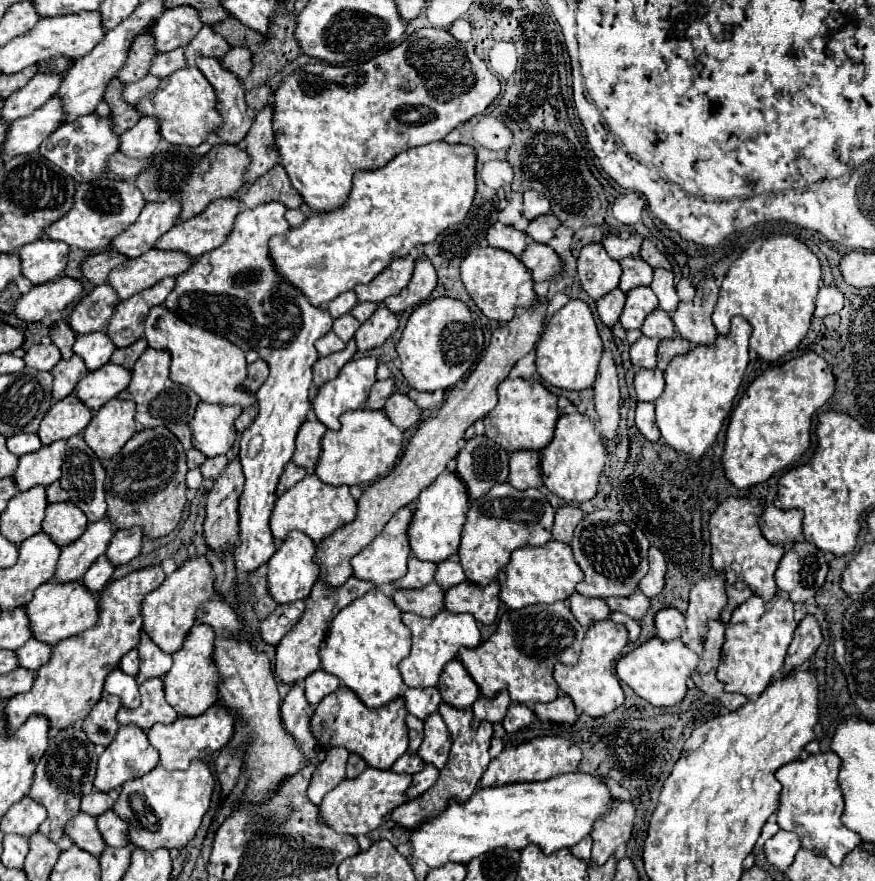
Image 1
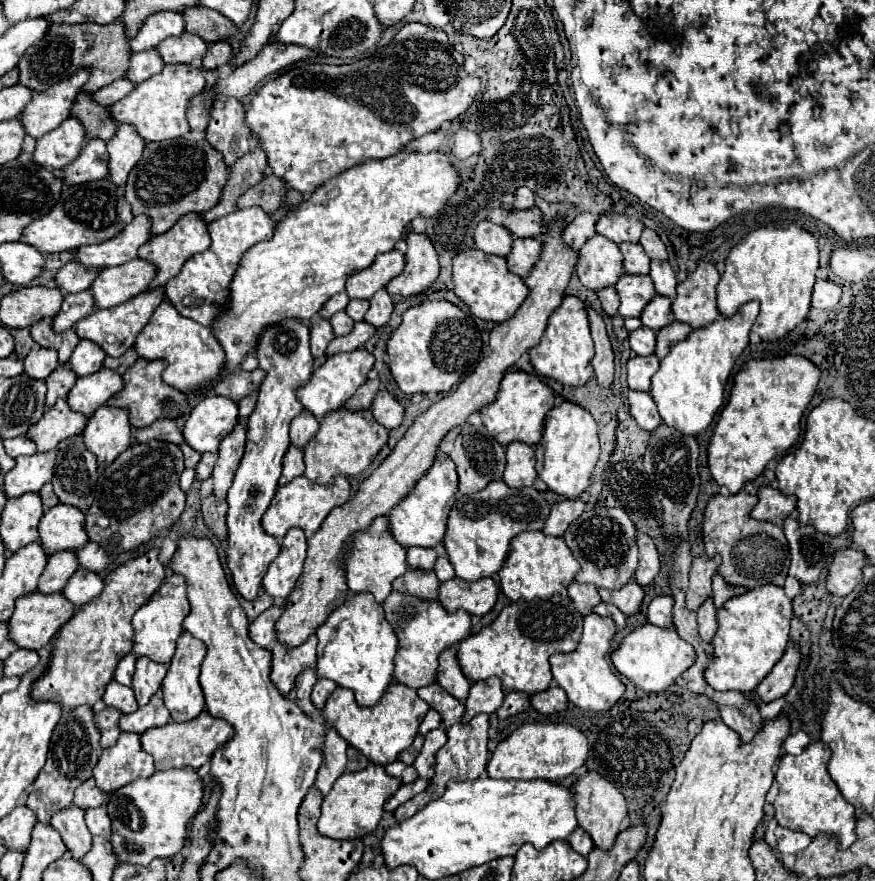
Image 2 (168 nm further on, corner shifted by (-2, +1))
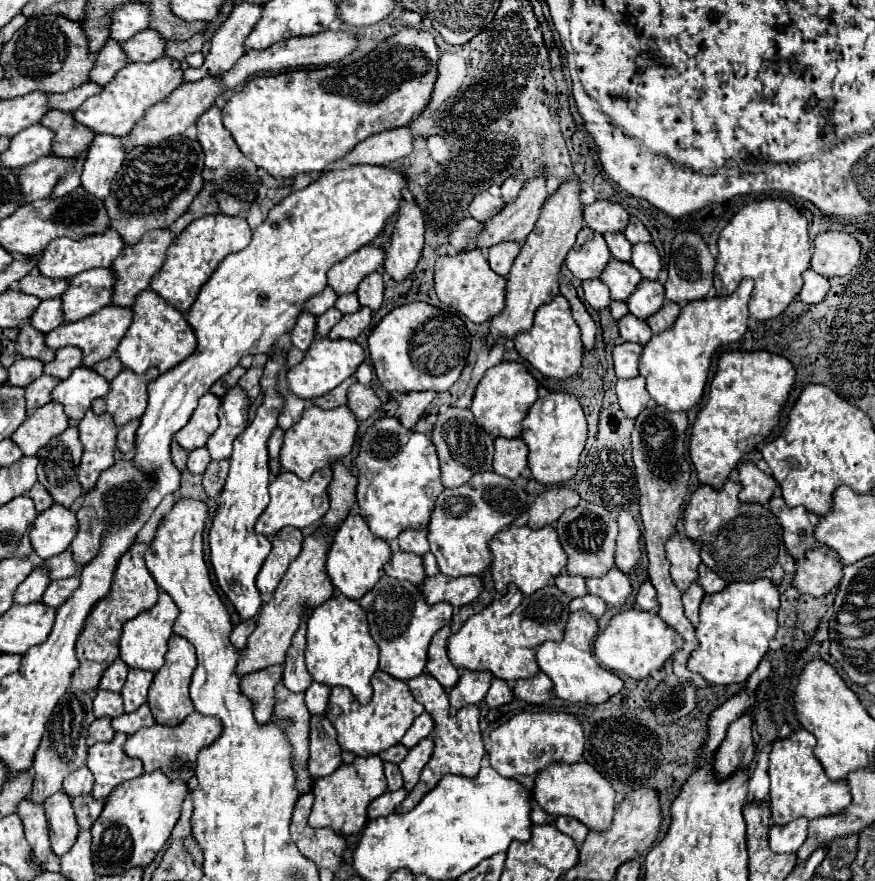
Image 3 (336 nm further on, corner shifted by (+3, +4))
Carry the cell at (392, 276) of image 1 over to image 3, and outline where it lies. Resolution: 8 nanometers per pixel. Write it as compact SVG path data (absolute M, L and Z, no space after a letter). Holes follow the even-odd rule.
M368 245L364 249L358 249L356 253L348 255L348 259L336 263L332 267L332 273L328 277L328 285L338 293L354 293L364 277L378 271L378 267L384 265L386 251L378 245Z

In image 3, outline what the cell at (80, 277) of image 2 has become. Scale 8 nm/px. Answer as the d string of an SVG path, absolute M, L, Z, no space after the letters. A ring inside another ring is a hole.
M30 273L30 275L22 277L20 283L22 283L20 291L28 293L28 295L36 295L40 299L60 297L70 285L68 279L50 279L50 277L44 277L40 273Z

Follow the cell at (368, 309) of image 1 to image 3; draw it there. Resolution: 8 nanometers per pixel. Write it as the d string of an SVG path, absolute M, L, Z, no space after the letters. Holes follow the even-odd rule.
M356 293L340 295L338 301L336 301L336 309L342 311L344 315L346 315L346 313L356 313L356 309L360 309L360 301L356 299Z

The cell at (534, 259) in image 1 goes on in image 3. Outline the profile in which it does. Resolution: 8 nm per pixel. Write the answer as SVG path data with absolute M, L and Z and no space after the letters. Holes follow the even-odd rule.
M508 241L508 243L494 245L494 247L488 249L490 267L492 267L498 275L508 277L510 267L512 267L514 259L518 257L518 253L520 253L520 243L516 243L516 241Z

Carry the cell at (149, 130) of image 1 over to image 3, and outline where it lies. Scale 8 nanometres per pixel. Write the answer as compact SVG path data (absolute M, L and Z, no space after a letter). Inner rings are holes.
M108 133L96 135L86 151L86 161L82 169L84 189L88 189L88 193L96 197L106 197L120 165L124 163L124 157L126 149L120 137Z

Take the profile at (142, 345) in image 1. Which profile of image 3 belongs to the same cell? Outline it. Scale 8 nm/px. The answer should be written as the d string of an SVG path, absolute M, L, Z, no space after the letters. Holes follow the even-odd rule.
M112 355L108 361L102 361L102 363L96 363L94 365L94 371L98 371L100 375L104 375L108 381L112 381L120 371L122 371L122 361L116 357L116 355Z

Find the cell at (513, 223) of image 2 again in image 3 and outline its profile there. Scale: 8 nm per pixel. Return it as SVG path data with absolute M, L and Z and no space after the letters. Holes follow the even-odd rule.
M482 191L470 203L470 215L484 223L484 221L492 219L496 213L500 213L500 209L504 209L504 207L506 207L506 203L502 199L496 199L488 191Z

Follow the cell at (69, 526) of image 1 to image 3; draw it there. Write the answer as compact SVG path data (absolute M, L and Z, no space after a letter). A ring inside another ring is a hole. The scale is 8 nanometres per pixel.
M54 503L46 511L38 513L30 531L30 539L36 555L40 559L60 555L74 541L76 529L78 529L76 513L60 503Z

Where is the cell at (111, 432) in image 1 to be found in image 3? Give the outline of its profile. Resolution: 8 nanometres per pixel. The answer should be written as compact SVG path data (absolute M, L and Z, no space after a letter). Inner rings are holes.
M88 409L84 419L78 423L78 429L80 441L84 445L78 477L84 491L90 491L92 485L98 481L100 473L114 463L118 427L112 421L110 413L96 415L92 409Z

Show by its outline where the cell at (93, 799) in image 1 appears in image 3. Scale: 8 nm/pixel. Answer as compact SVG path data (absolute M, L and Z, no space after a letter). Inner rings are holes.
M86 765L64 779L64 791L68 797L78 797L84 793L90 795L92 787L94 787L94 777Z

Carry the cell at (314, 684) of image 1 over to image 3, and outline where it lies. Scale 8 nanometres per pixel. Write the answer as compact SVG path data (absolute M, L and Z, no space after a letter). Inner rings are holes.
M314 681L308 689L306 689L306 707L312 715L320 715L326 711L328 705L328 695L330 695L330 687L324 683Z

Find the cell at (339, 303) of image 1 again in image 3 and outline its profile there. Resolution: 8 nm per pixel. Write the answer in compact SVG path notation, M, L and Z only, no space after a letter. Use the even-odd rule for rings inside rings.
M326 287L322 293L318 293L316 297L312 297L308 303L306 303L306 311L312 313L312 315L322 315L324 311L328 311L330 307L334 307L338 295L334 293L332 287Z

